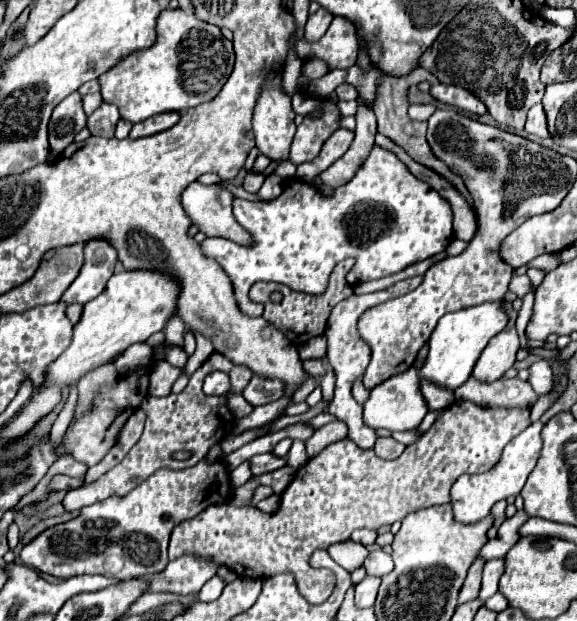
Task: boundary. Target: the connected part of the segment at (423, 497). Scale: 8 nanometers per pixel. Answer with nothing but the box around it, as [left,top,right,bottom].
[170,400,530,604]

